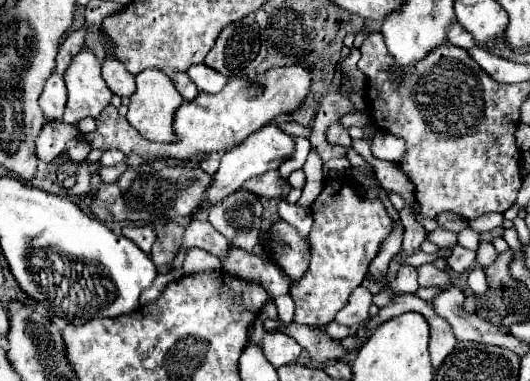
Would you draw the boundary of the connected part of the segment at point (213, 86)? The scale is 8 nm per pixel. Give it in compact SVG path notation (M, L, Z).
M205 63L189 67L187 75L199 87L199 91L205 91L205 93L219 93L223 89L223 85L227 83L227 77L219 75L215 69L207 67Z

